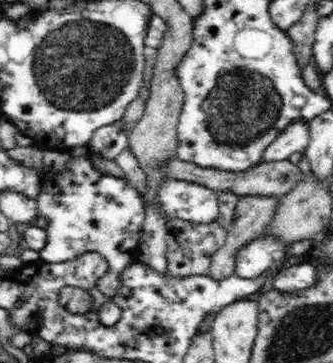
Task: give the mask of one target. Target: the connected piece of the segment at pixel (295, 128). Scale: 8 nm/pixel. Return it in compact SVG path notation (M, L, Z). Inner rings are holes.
M306 120L292 121L265 149L262 160L278 161L287 159L292 153L303 153L309 144L309 133L310 127Z

